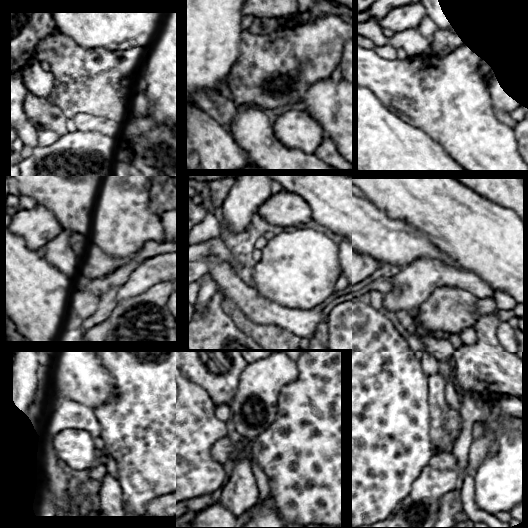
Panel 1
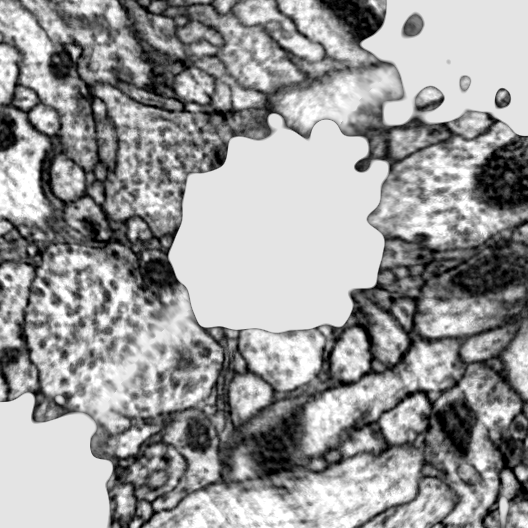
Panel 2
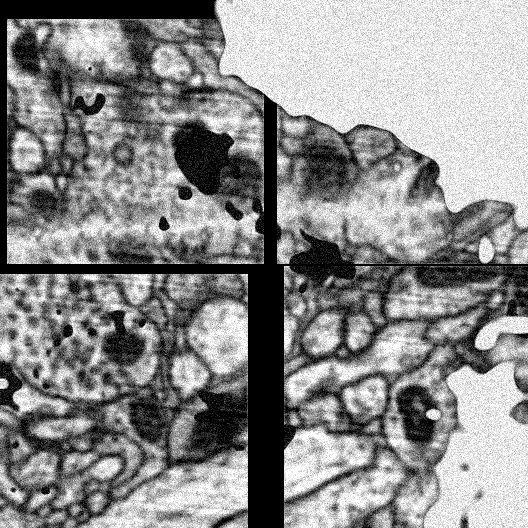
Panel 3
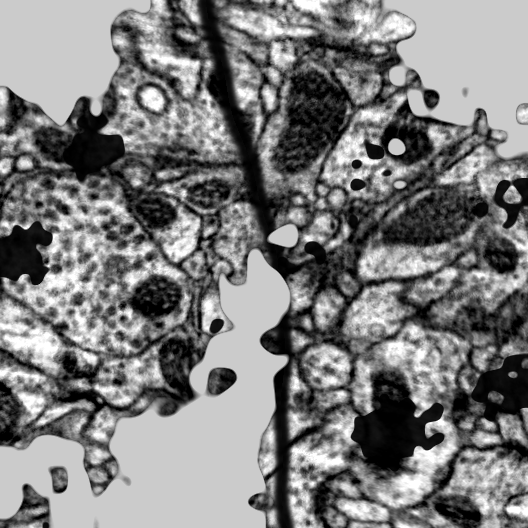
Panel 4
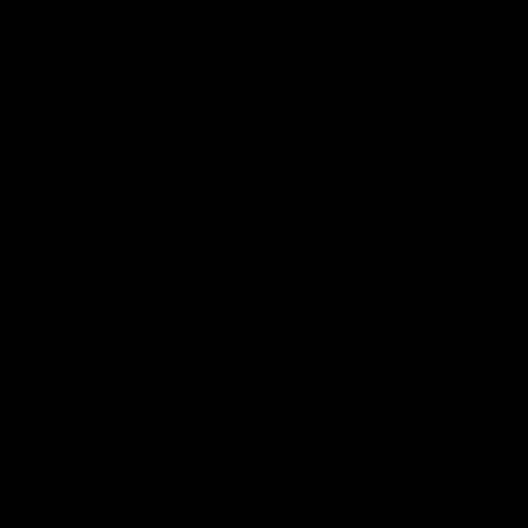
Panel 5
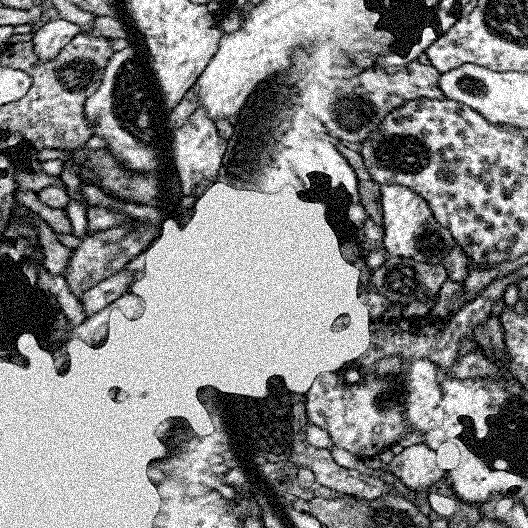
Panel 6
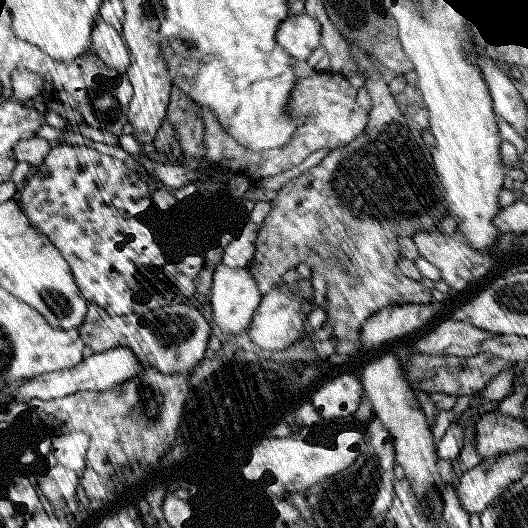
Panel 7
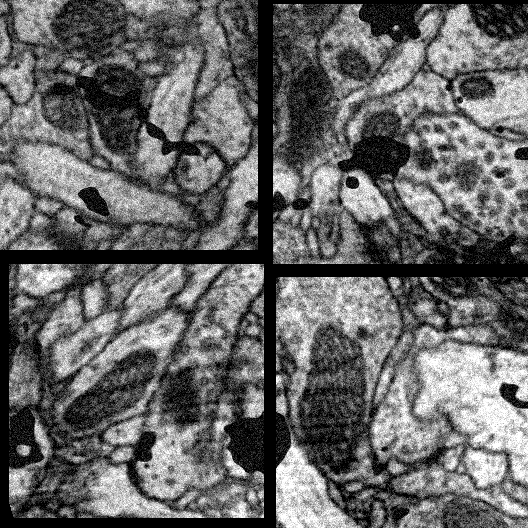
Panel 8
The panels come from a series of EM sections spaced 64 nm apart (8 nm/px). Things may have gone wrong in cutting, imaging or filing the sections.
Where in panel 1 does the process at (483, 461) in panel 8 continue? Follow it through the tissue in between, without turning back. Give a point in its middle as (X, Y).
(74, 446)

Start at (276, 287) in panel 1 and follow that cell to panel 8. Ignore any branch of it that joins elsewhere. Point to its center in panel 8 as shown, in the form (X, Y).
(324, 182)

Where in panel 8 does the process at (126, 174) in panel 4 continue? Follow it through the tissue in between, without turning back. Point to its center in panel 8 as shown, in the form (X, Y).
(469, 238)

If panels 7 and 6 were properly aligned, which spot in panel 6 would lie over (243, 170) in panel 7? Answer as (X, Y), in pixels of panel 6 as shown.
(394, 329)

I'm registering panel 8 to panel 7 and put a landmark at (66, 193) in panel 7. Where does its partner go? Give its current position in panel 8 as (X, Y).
(527, 174)

